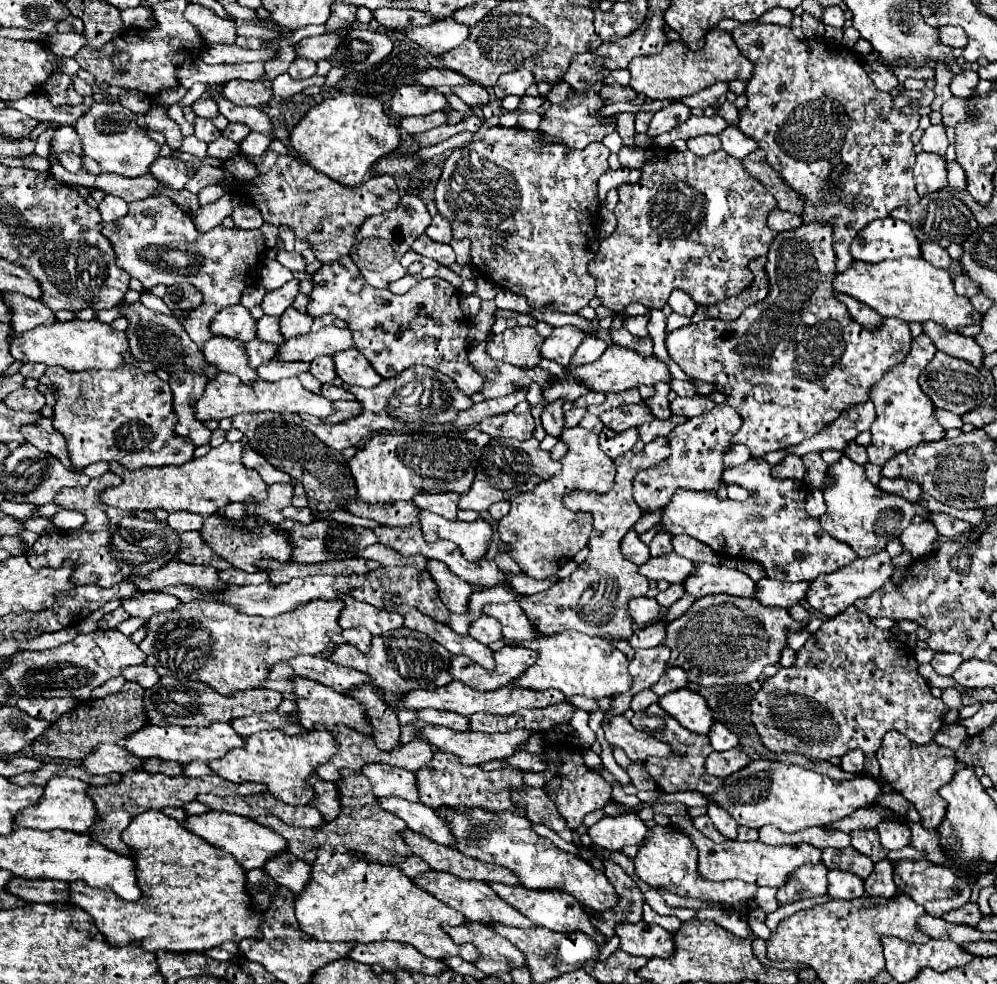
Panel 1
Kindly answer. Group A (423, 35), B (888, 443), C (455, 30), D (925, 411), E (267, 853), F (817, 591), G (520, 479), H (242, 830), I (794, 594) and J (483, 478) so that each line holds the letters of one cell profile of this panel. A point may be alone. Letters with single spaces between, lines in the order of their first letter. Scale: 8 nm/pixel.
A C
B D
E H
F
G J
I

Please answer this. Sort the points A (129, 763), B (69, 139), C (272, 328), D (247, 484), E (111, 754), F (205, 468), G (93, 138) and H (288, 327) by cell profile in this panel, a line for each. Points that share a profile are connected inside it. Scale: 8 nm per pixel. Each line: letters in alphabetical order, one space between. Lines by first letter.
A E
B
C
D F
G
H

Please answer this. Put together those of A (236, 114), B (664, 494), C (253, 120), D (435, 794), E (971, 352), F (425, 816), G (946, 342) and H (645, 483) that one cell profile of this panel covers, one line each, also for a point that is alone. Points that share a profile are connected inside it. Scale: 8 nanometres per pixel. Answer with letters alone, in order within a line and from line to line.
A C
B H
D
E G
F

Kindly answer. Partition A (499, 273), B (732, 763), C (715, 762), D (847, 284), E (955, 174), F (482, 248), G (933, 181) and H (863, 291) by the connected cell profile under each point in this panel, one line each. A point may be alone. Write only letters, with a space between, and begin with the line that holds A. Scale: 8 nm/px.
A F
B C
D H
E
G

